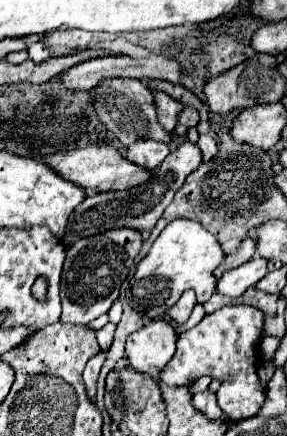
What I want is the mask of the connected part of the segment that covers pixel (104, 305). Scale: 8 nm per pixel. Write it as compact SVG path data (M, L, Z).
M116 228L100 232L98 236L82 238L68 246L66 262L60 284L62 298L62 322L86 326L94 318L106 314L112 302L118 298L120 286L128 276L128 270L134 264L136 254L142 246L142 234L134 228Z

